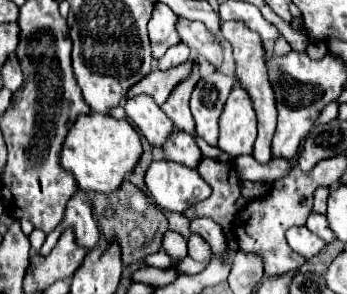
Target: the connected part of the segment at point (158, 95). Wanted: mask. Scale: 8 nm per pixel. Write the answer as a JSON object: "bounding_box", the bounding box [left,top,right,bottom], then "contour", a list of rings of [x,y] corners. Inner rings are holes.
{"bounding_box":[126,62,192,106],"contour":[[[186,62],[182,66],[176,66],[174,70],[168,70],[168,72],[152,70],[152,74],[148,74],[146,78],[142,78],[138,84],[134,84],[128,90],[126,98],[134,98],[134,96],[140,96],[140,94],[148,94],[160,106],[170,96],[170,90],[174,90],[174,86],[178,82],[182,82],[182,78],[186,78],[186,74],[190,74],[190,66],[192,66],[192,62]]]}

